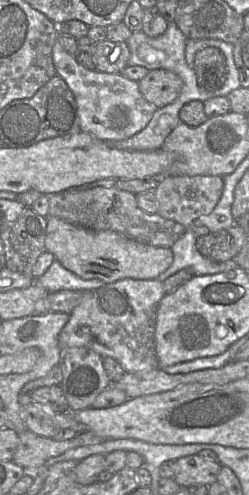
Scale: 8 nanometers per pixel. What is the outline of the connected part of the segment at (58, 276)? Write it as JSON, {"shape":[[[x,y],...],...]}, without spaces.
{"shape":[[[54,260],[48,270],[34,280],[49,293],[60,290],[88,292],[105,285],[101,280],[85,280],[67,270],[58,260]]]}

